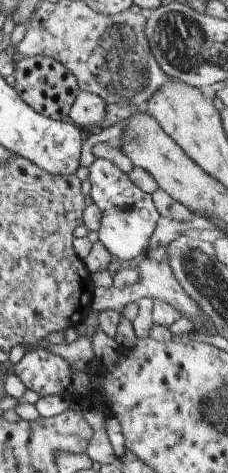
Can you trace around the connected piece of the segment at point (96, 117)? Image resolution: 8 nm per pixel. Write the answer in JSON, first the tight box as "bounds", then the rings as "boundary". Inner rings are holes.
{"bounds":[67,91,106,129],"boundary":[[[80,91],[71,104],[67,120],[78,129],[100,125],[106,116],[105,103],[102,97],[88,91]]]}

